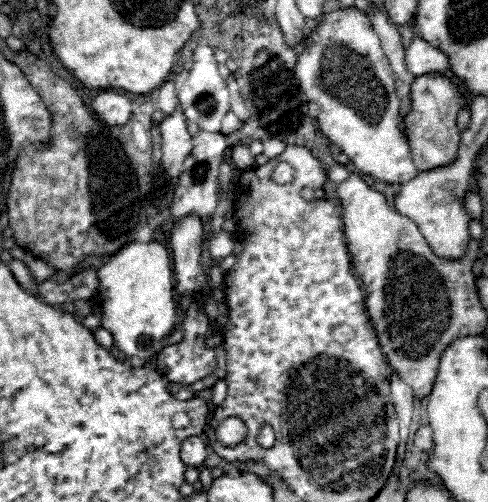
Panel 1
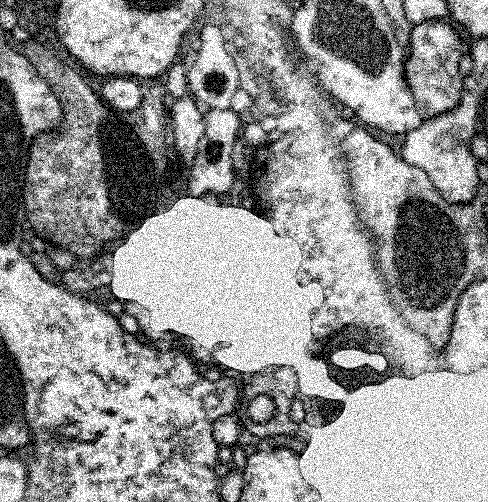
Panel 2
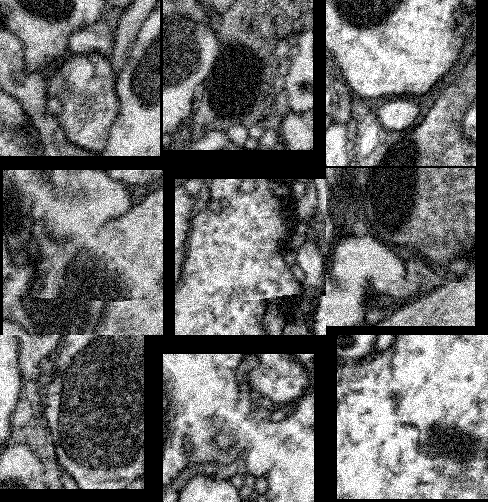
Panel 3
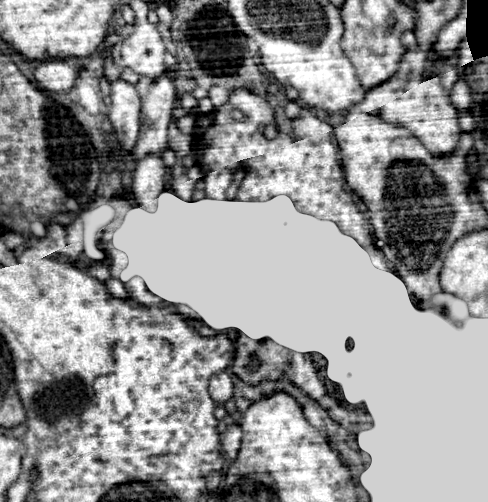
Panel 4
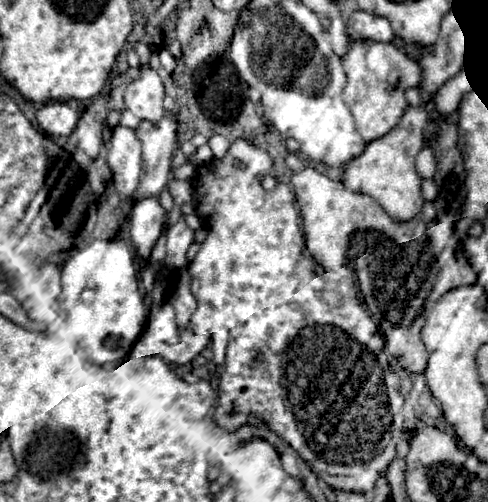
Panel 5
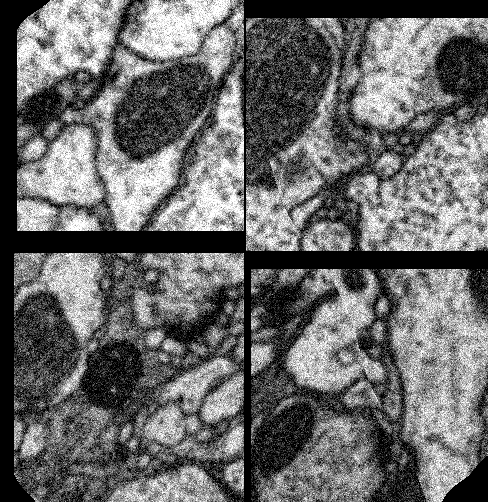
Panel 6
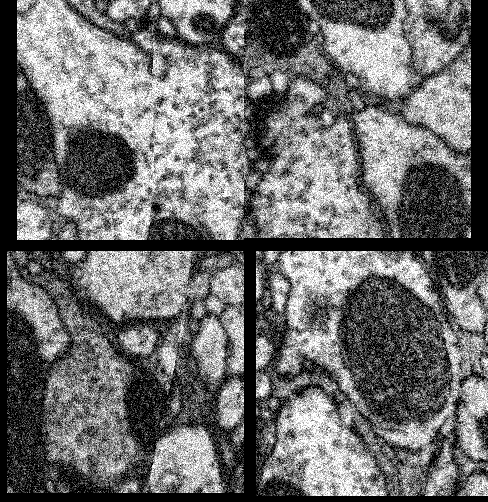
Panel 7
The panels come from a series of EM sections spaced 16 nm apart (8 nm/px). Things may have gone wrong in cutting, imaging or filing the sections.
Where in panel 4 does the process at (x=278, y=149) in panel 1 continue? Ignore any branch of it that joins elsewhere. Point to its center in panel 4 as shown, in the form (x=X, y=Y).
(x=220, y=96)

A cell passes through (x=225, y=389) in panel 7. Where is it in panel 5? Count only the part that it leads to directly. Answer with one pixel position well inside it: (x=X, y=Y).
(x=148, y=218)

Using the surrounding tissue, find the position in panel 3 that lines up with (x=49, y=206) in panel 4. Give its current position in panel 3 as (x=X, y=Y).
(x=418, y=236)

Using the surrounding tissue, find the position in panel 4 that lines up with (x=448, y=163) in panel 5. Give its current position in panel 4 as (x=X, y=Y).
(x=484, y=91)

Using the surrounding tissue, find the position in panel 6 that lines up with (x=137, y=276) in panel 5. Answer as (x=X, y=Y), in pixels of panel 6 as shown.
(x=299, y=331)

